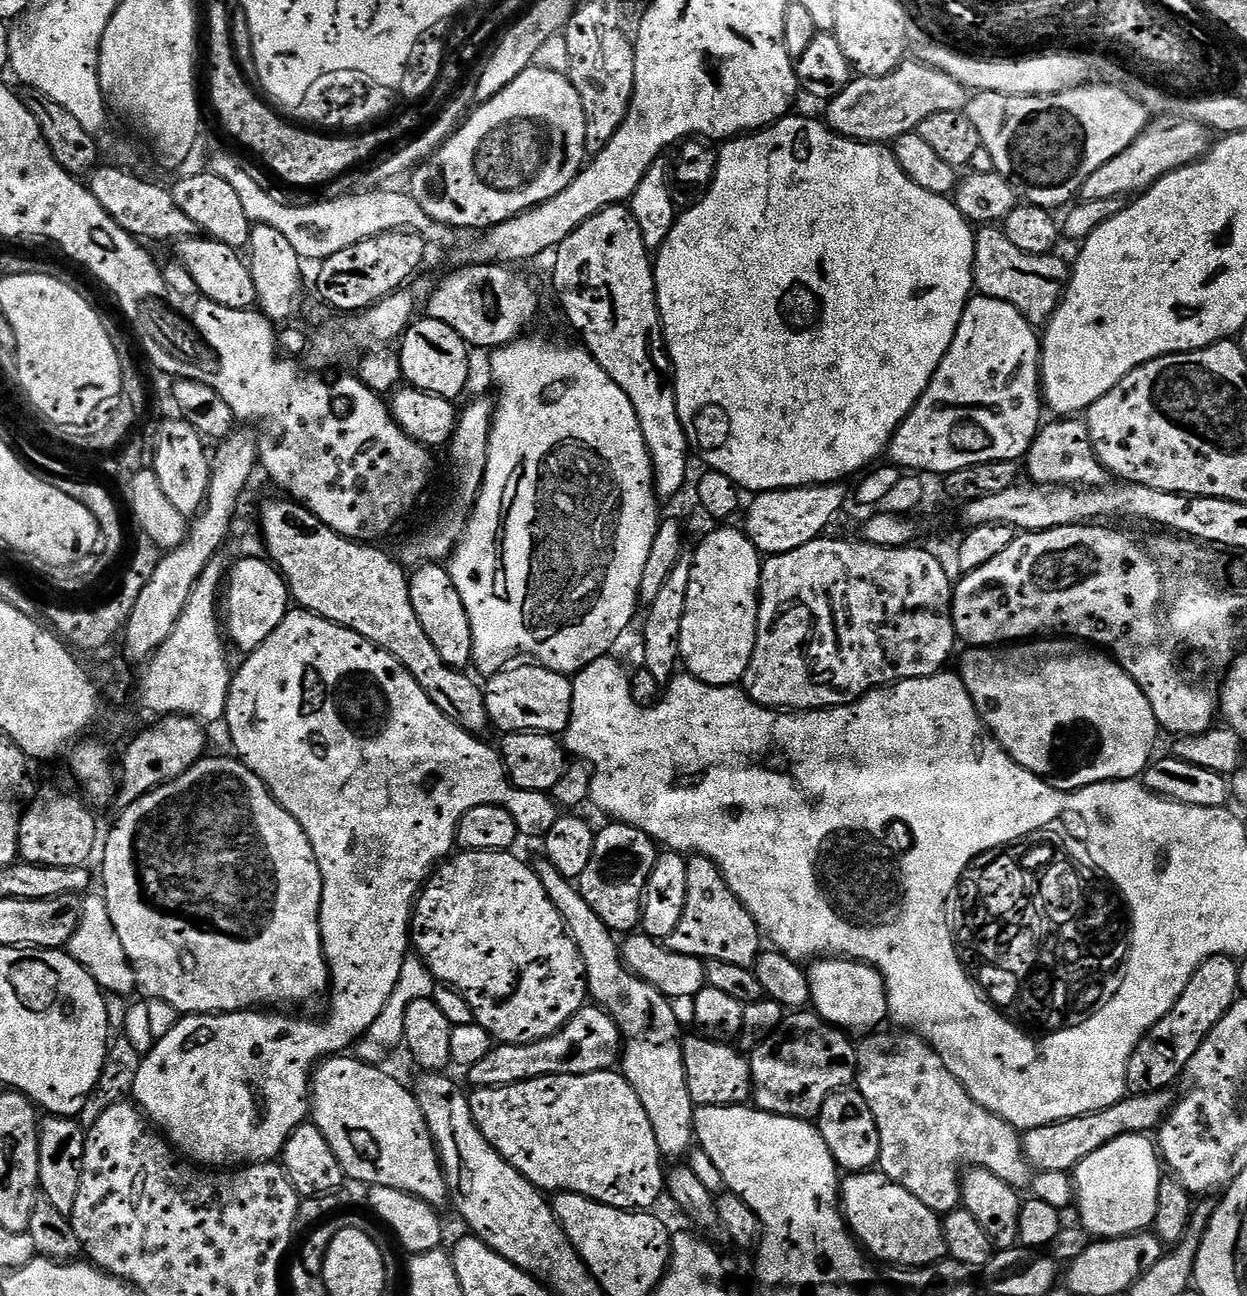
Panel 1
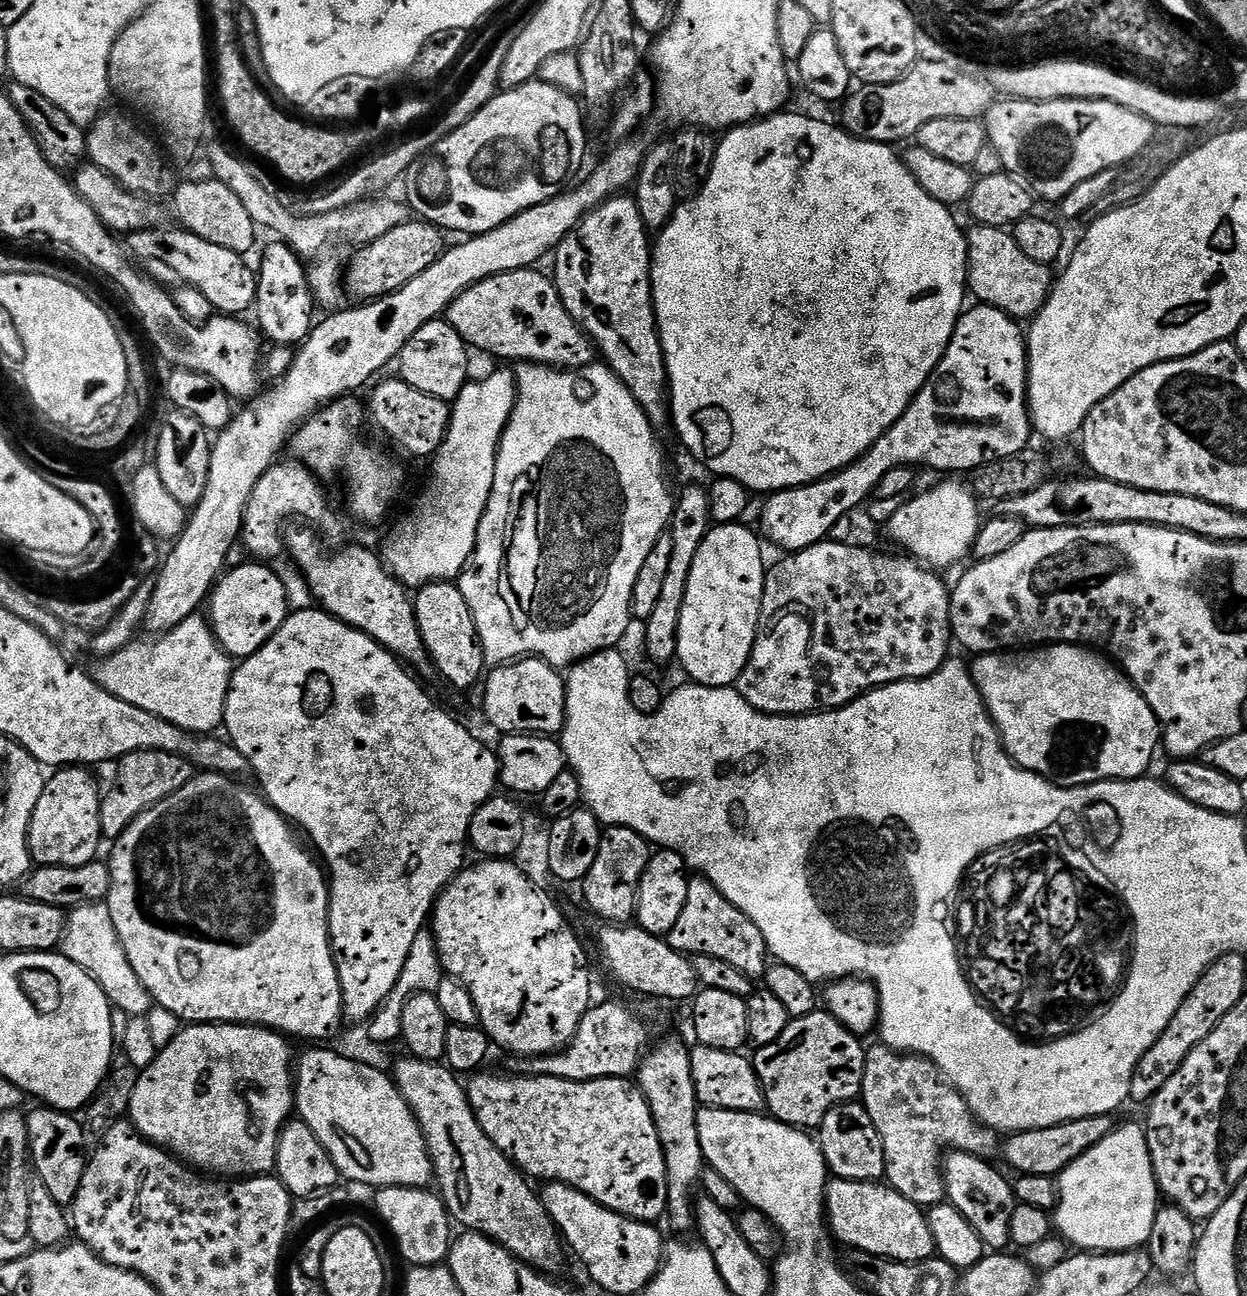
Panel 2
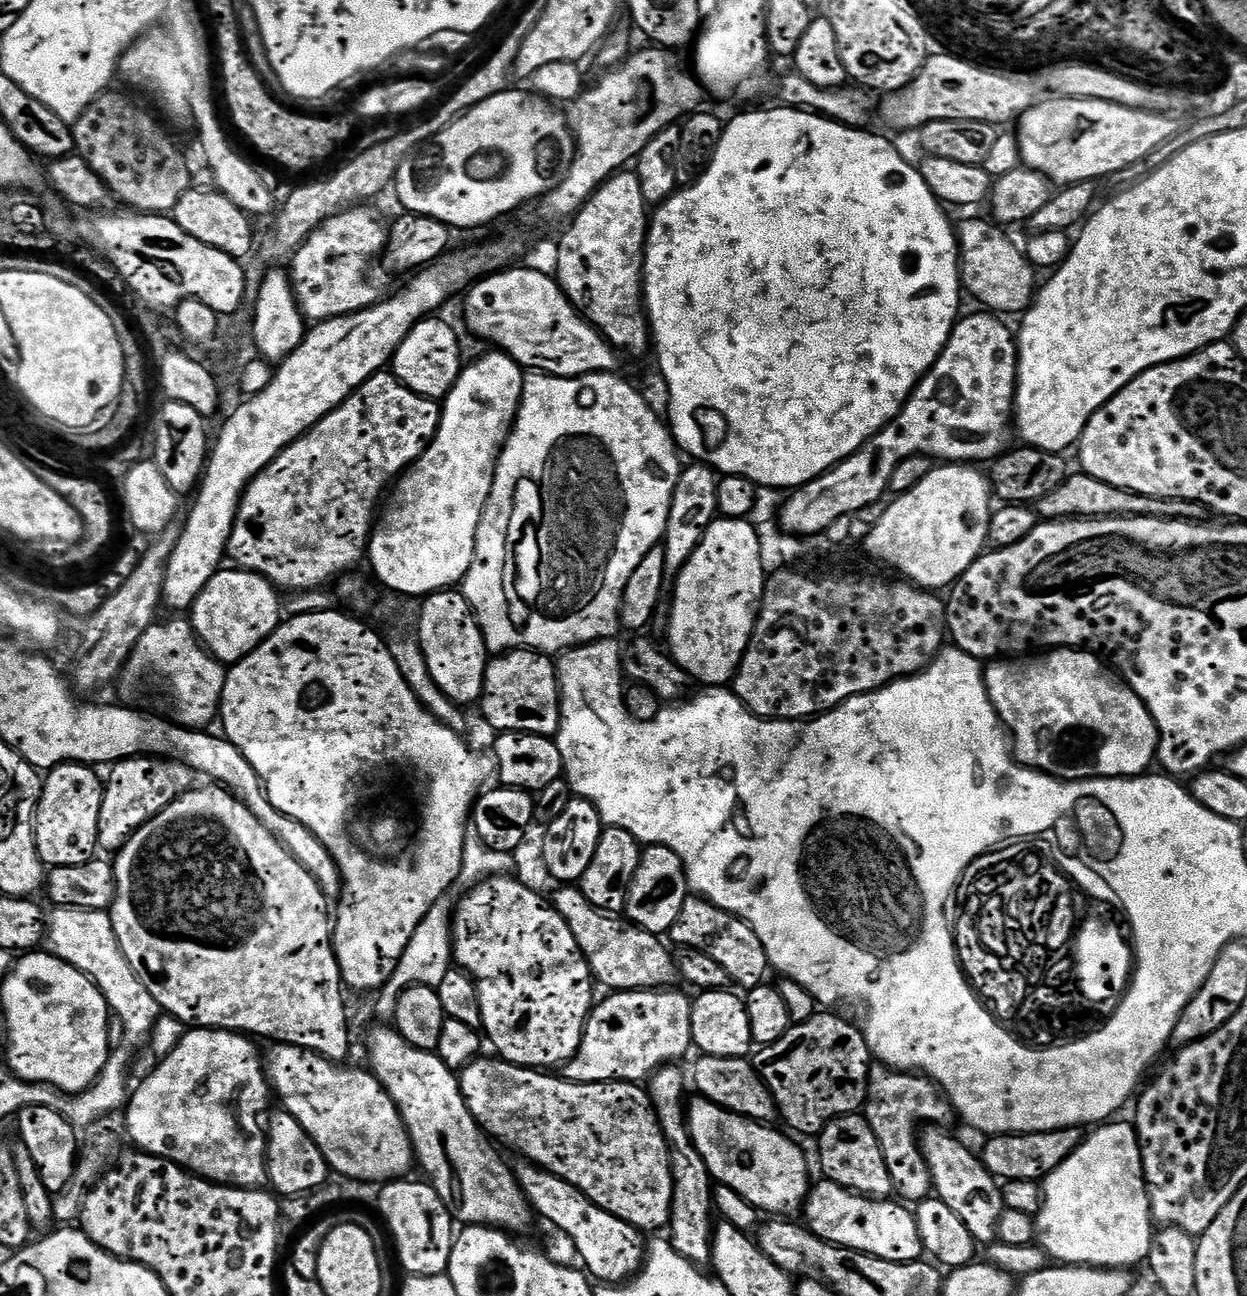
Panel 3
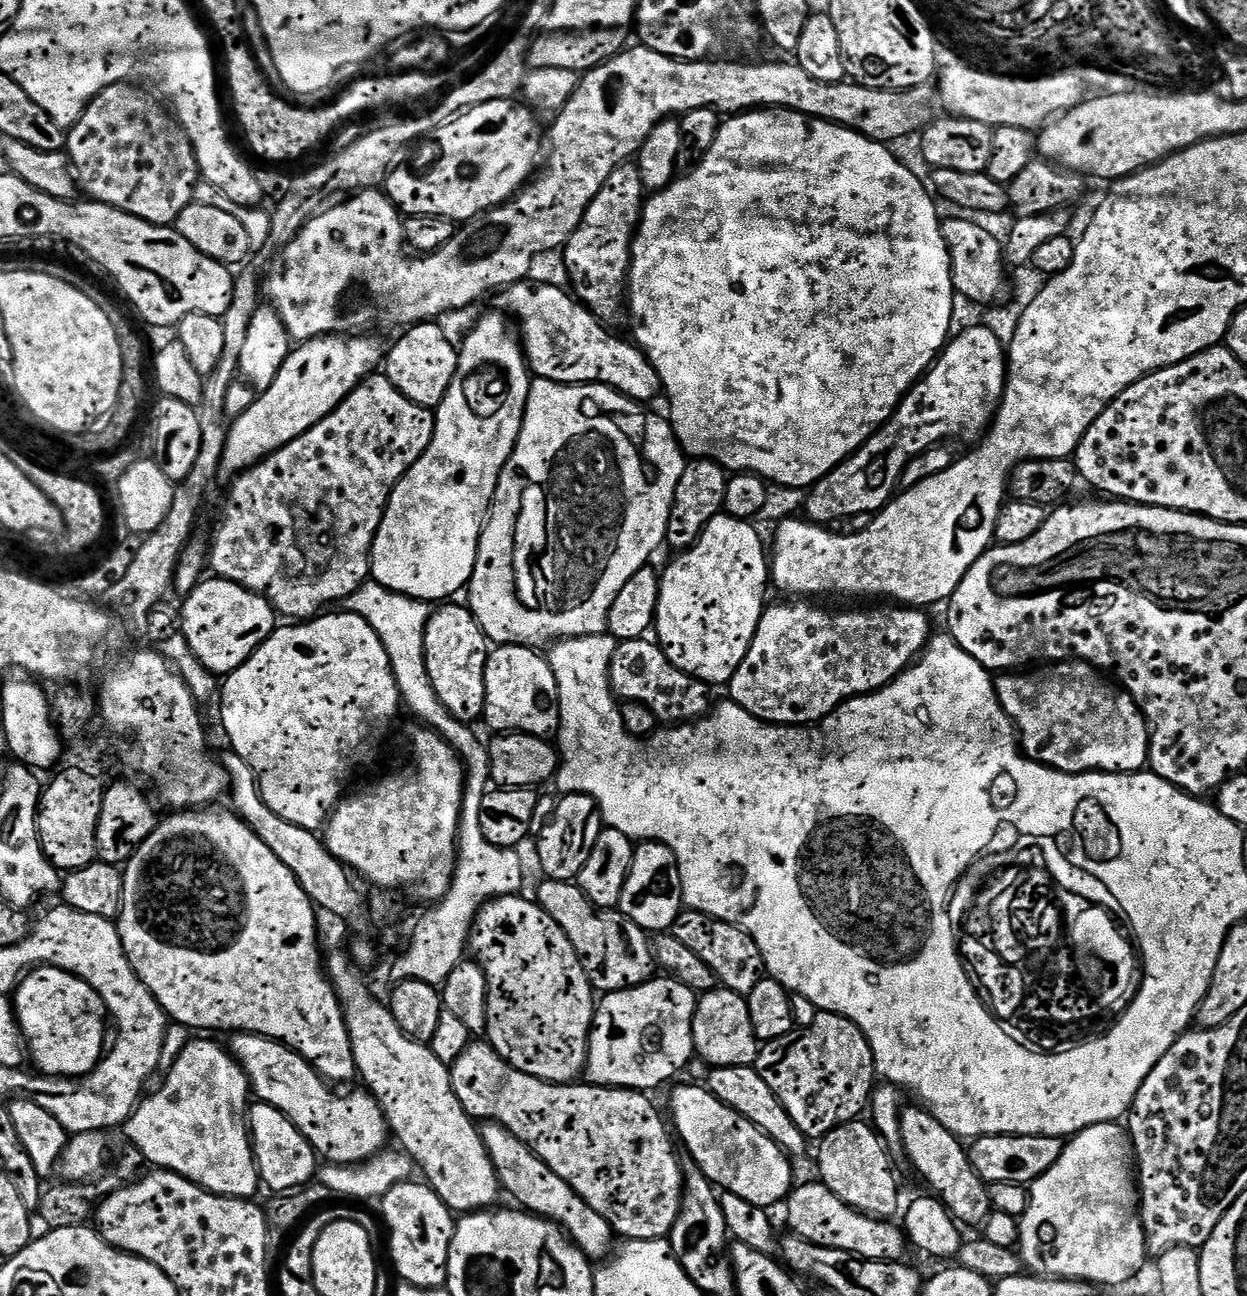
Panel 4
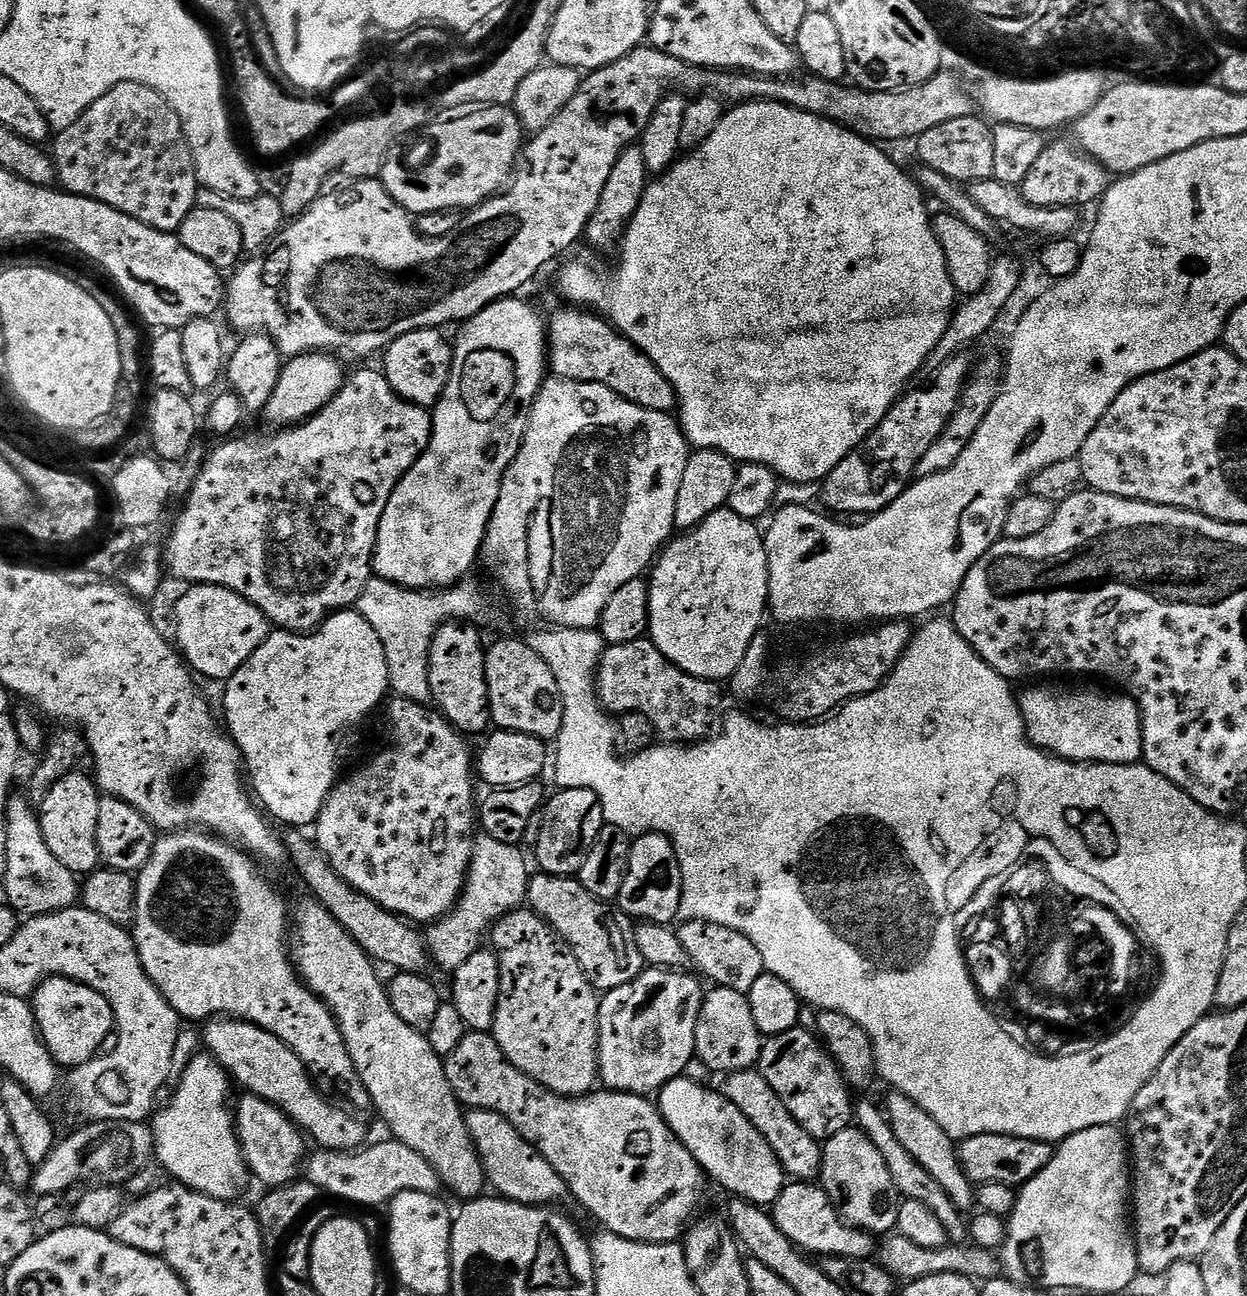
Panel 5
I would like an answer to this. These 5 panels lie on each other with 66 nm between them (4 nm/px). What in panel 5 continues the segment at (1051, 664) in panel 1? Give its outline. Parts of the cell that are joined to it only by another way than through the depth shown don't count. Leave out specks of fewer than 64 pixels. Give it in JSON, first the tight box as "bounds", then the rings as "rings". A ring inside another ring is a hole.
{"bounds":[1018,682,1144,764],"rings":[[[1040,682],[1037,688],[1028,688],[1018,696],[1020,713],[1028,738],[1036,748],[1059,759],[1081,764],[1138,764],[1144,754],[1144,726],[1135,700],[1127,694],[1107,696],[1092,688],[1051,688]]]}

